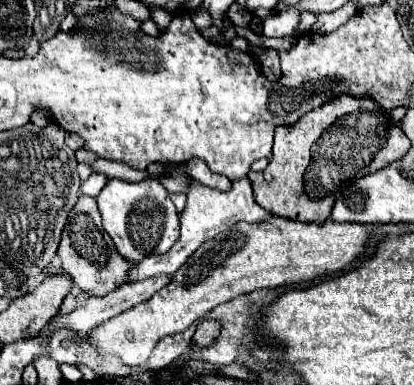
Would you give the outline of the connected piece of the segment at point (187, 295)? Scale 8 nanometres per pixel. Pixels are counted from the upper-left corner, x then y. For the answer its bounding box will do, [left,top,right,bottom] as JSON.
[91,216,371,366]

